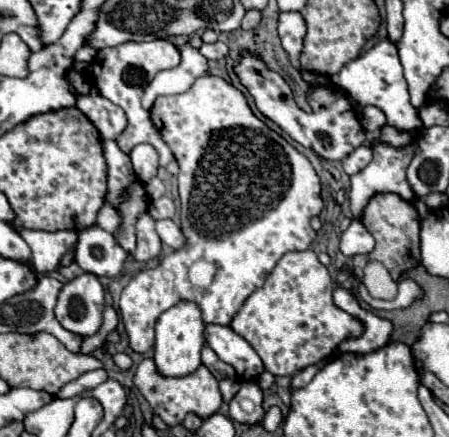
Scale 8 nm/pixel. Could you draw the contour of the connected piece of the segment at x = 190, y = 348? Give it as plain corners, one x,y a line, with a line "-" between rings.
187,301
177,303
175,307
167,309
157,319
157,325
155,325
157,337
155,337
153,361
155,361
157,373
161,377
185,377
185,375
191,375
199,369
199,365
201,365
201,347
205,345
203,329
205,329
205,325
201,321
199,309
195,307
195,303
187,303

